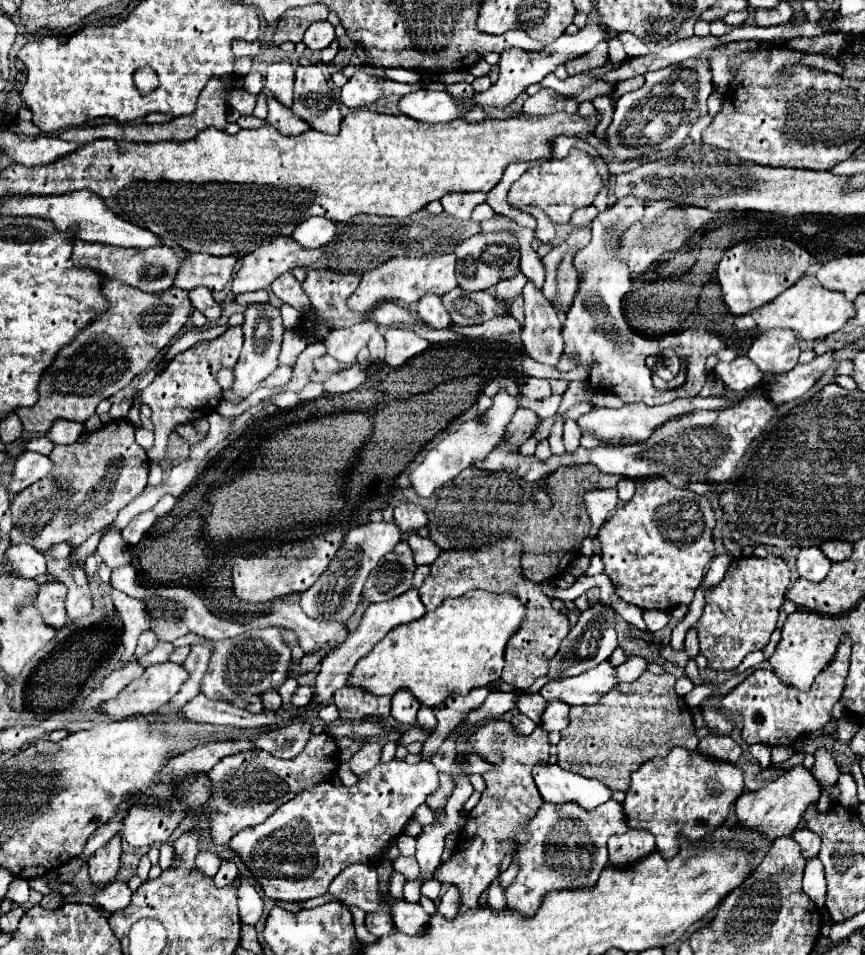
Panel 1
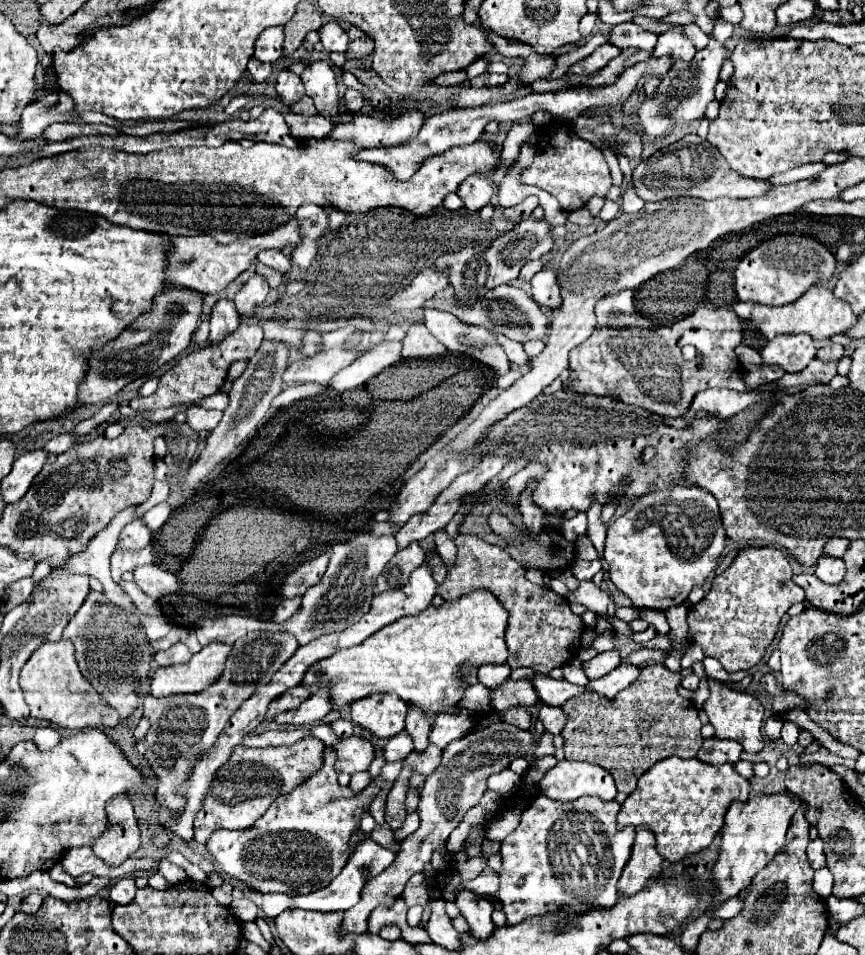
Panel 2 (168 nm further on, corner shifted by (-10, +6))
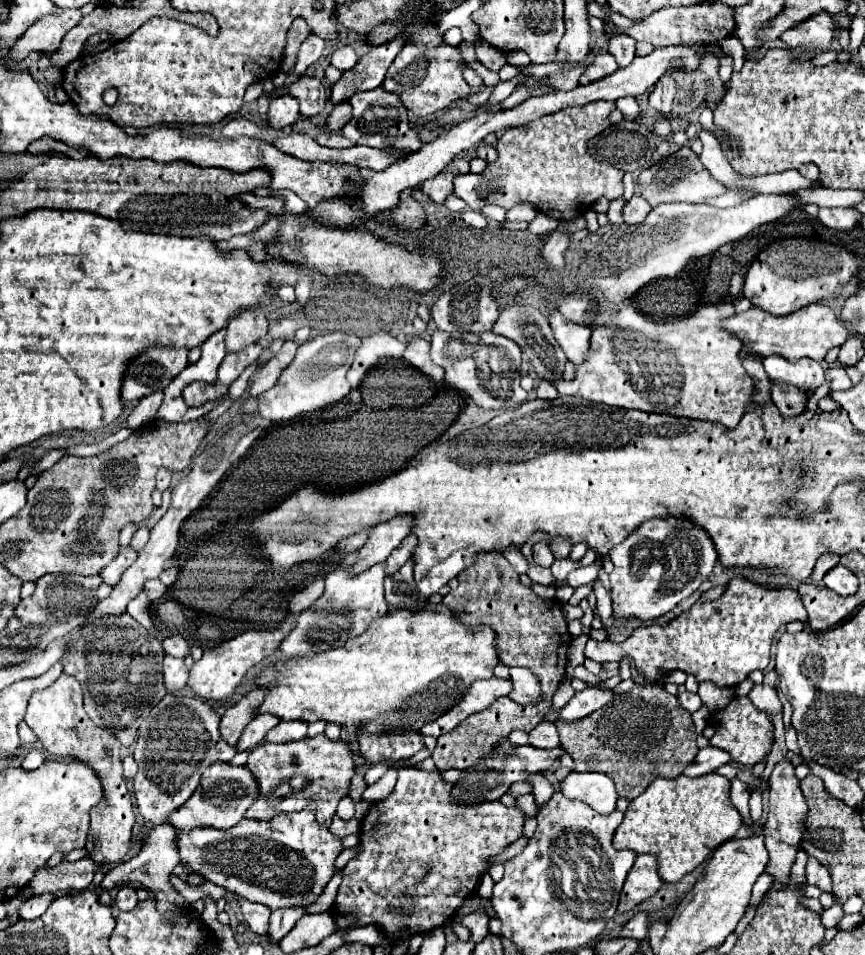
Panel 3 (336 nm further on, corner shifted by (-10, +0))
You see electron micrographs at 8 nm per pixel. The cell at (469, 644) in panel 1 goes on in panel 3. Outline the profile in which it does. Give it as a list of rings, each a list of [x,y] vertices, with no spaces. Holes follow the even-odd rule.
[[[444,603],[440,605],[426,605],[424,609],[420,611],[408,611],[408,609],[400,609],[388,617],[382,617],[378,621],[372,623],[372,627],[368,627],[368,631],[364,631],[364,635],[360,637],[354,637],[354,639],[348,639],[348,643],[340,649],[332,649],[332,651],[324,651],[324,653],[318,653],[318,655],[312,655],[312,657],[302,657],[302,659],[288,659],[288,661],[278,661],[276,665],[272,667],[266,667],[258,677],[256,677],[256,683],[260,687],[268,687],[270,693],[264,697],[264,703],[260,705],[260,713],[274,713],[278,715],[280,719],[284,721],[290,721],[290,719],[304,719],[308,723],[314,723],[314,721],[328,721],[328,723],[338,723],[338,725],[346,725],[346,727],[352,727],[352,729],[362,729],[362,731],[368,731],[368,733],[376,733],[376,731],[420,731],[422,725],[426,723],[432,723],[434,719],[438,719],[440,715],[444,715],[444,711],[450,711],[456,703],[462,701],[462,697],[468,693],[468,687],[478,681],[478,679],[490,679],[494,675],[494,667],[500,663],[498,659],[498,649],[496,649],[496,631],[484,623],[480,625],[464,625],[458,615],[454,615]]]

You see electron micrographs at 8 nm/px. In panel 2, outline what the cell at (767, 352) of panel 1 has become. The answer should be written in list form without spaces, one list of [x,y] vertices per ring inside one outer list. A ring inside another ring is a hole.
[[[778,335],[760,351],[764,363],[778,363],[788,373],[798,373],[816,357],[818,345],[810,335]]]

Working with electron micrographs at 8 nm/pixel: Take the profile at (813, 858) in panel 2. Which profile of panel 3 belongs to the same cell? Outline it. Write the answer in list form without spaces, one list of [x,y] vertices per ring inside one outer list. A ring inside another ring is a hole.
[[[810,857],[808,863],[806,863],[806,883],[808,885],[816,885],[816,887],[820,887],[824,891],[832,889],[832,881],[830,881],[828,869],[824,865],[820,865],[820,861],[816,861],[814,857]]]

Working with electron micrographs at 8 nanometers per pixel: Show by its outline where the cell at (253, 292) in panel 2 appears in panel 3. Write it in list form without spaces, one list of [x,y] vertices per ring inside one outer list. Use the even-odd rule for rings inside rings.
[[[260,305],[248,307],[246,311],[240,311],[236,317],[228,323],[228,335],[226,335],[226,349],[240,351],[248,343],[254,343],[268,333],[268,319]]]

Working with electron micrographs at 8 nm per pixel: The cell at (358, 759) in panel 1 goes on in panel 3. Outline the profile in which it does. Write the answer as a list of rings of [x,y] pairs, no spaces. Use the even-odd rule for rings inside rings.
[[[324,735],[304,737],[294,743],[264,743],[252,749],[246,763],[260,783],[260,799],[250,807],[246,819],[268,819],[280,811],[300,811],[308,803],[316,803],[316,817],[330,827],[336,805],[350,791],[354,777],[354,749],[348,741],[330,741]]]

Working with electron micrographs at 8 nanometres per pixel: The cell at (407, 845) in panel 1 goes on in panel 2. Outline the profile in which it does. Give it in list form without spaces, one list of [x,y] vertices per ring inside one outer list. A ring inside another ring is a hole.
[[[492,723],[486,725],[474,733],[464,735],[460,741],[452,741],[444,753],[442,753],[442,765],[426,777],[420,803],[418,803],[418,815],[420,815],[420,827],[416,833],[406,837],[400,845],[400,851],[392,865],[380,873],[380,877],[374,877],[364,887],[362,899],[352,909],[344,911],[344,933],[366,933],[368,931],[368,917],[378,905],[390,905],[394,899],[398,899],[408,883],[408,879],[414,873],[422,873],[424,867],[432,861],[432,853],[442,847],[442,843],[448,841],[450,833],[458,827],[458,823],[464,819],[466,811],[480,803],[486,787],[486,781],[492,773],[508,769],[512,757],[530,757],[534,753],[534,745],[538,741],[538,735],[532,731],[522,731],[518,727],[506,725],[506,723]]]

